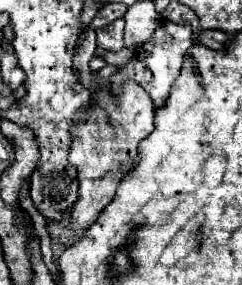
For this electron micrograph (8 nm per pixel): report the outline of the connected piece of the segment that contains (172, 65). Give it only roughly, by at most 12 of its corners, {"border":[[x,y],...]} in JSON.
{"border":[[163,22],[137,50],[153,74],[147,92],[167,102],[183,70],[193,32]]}

